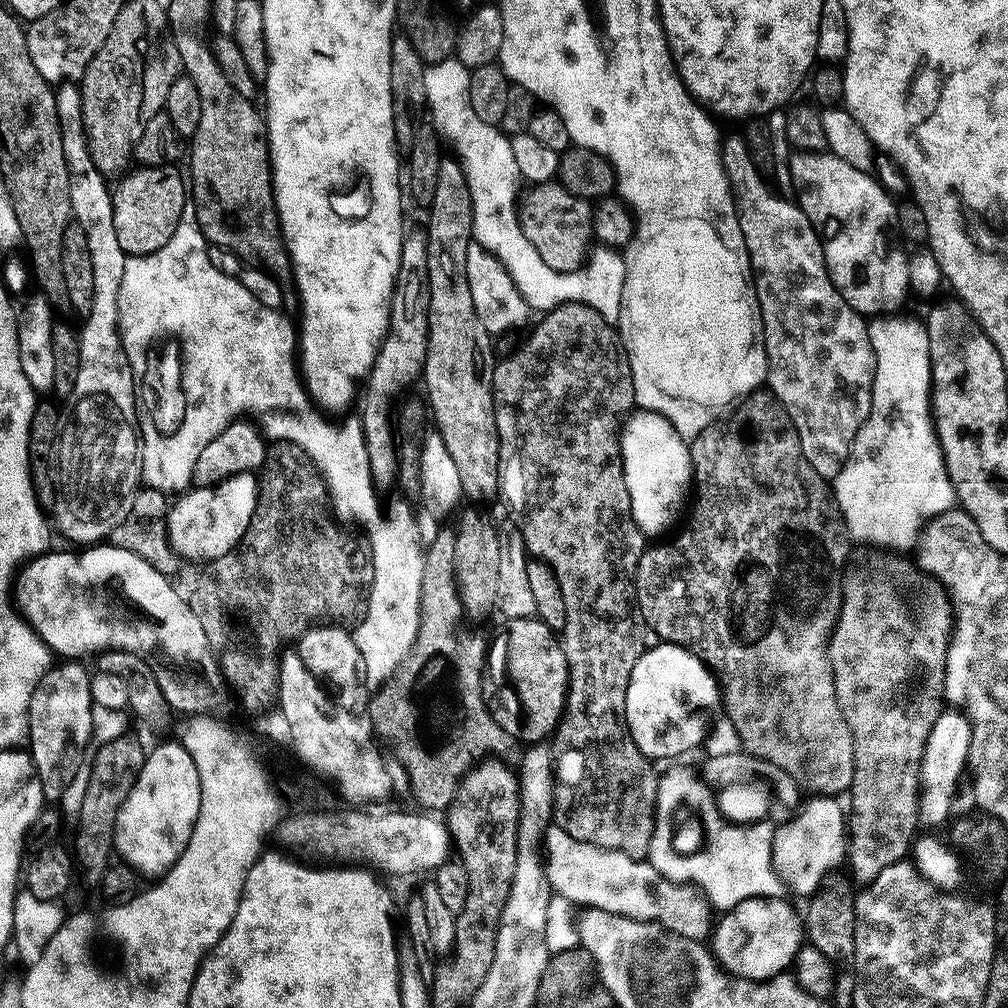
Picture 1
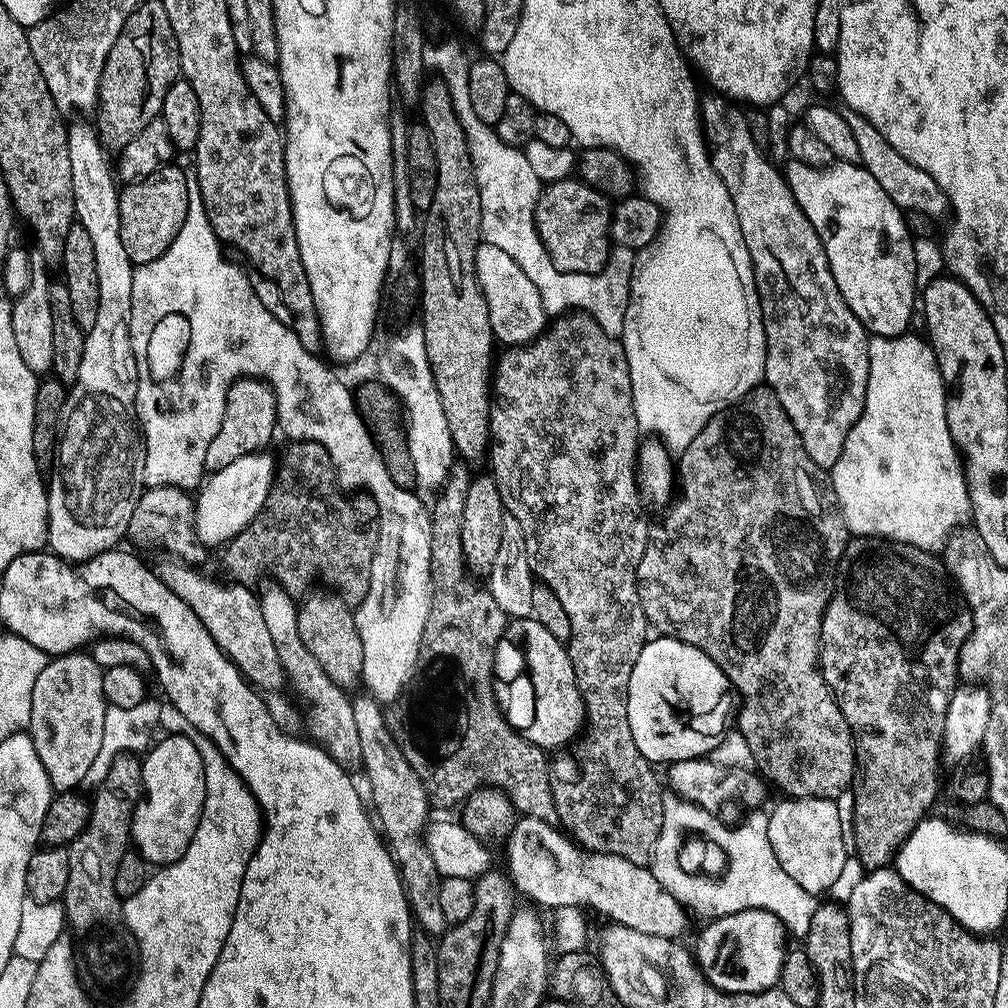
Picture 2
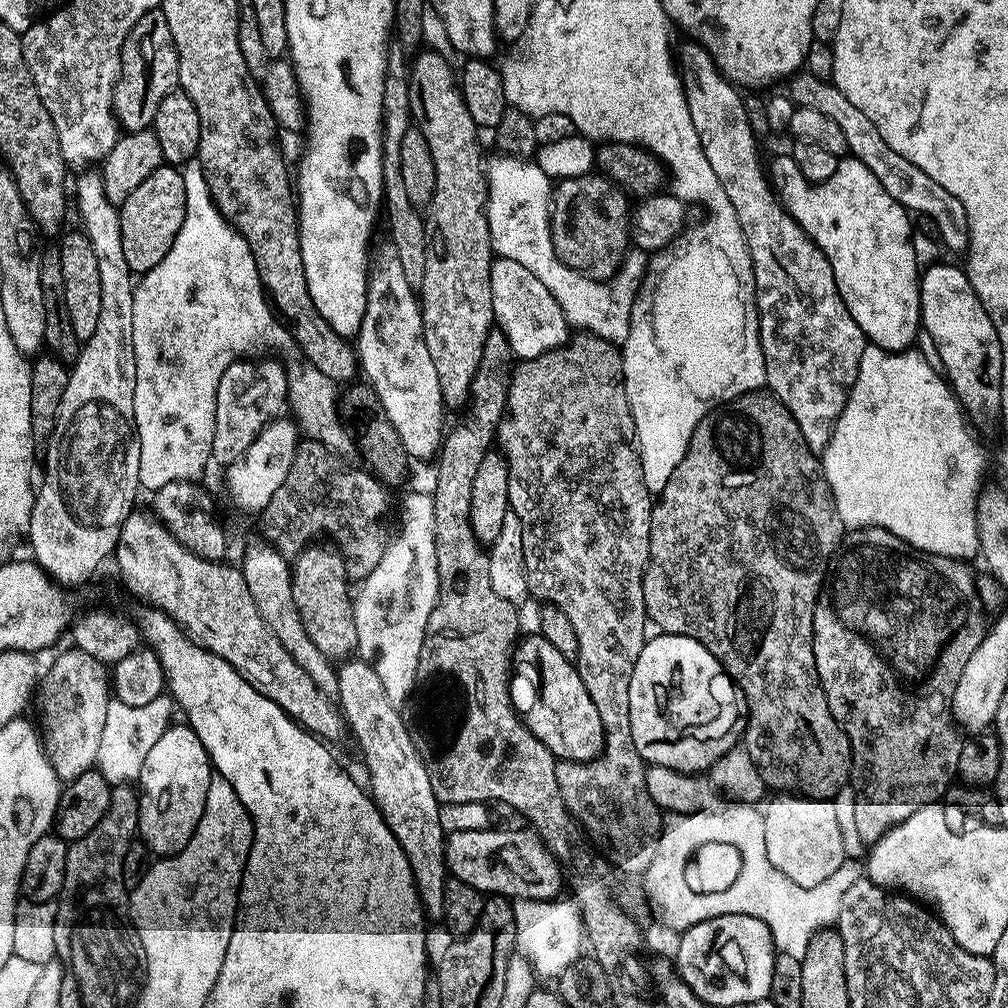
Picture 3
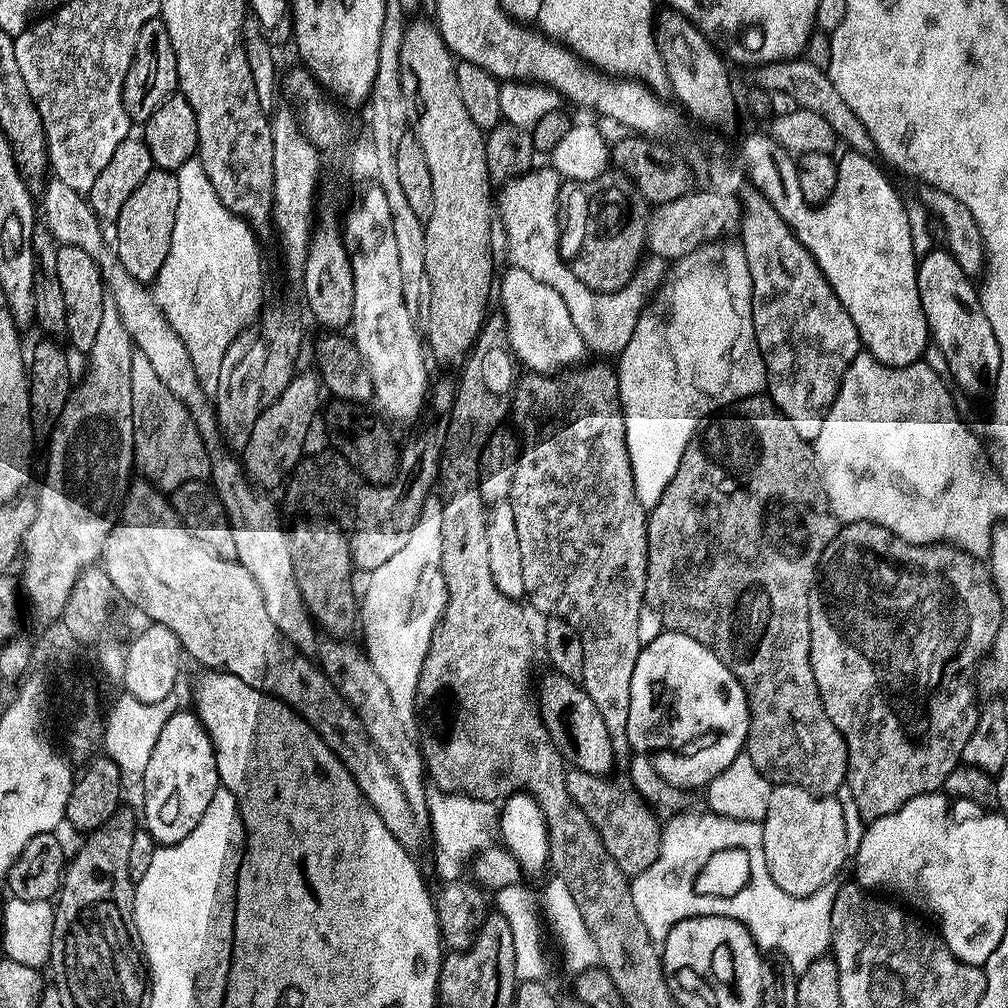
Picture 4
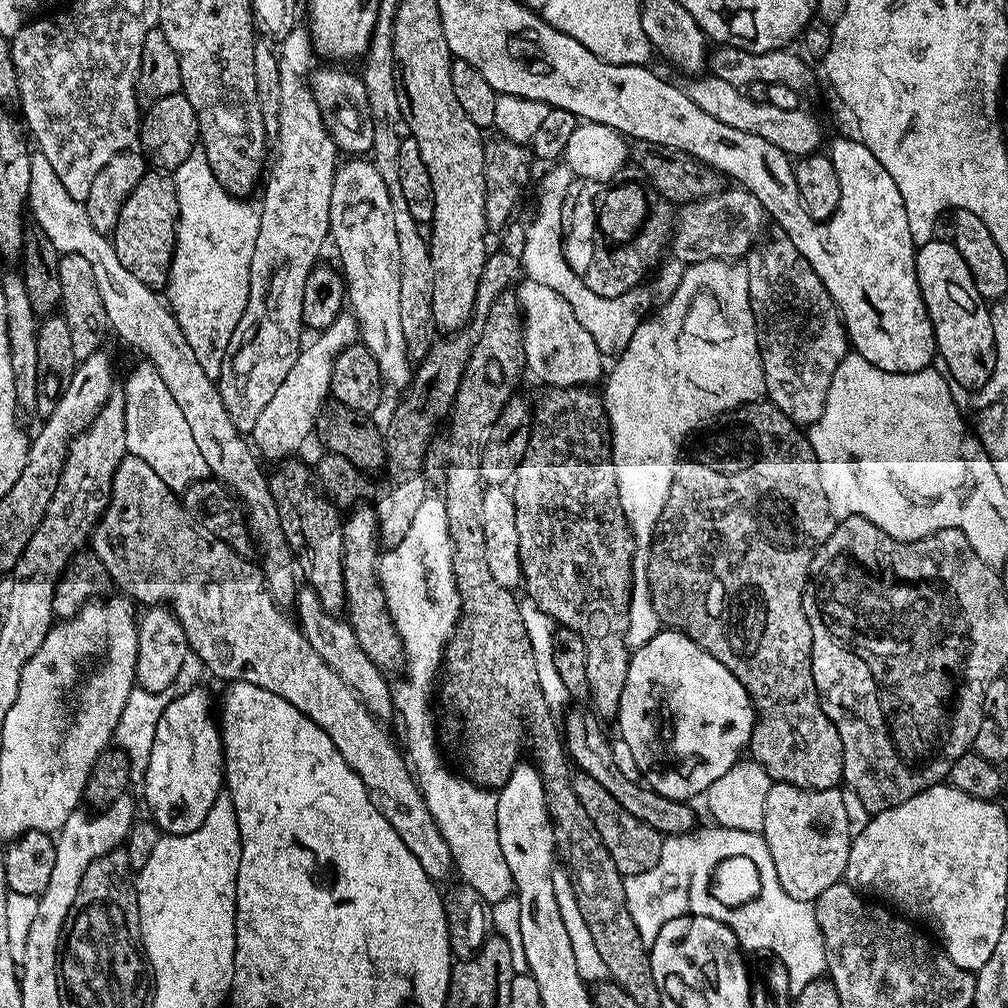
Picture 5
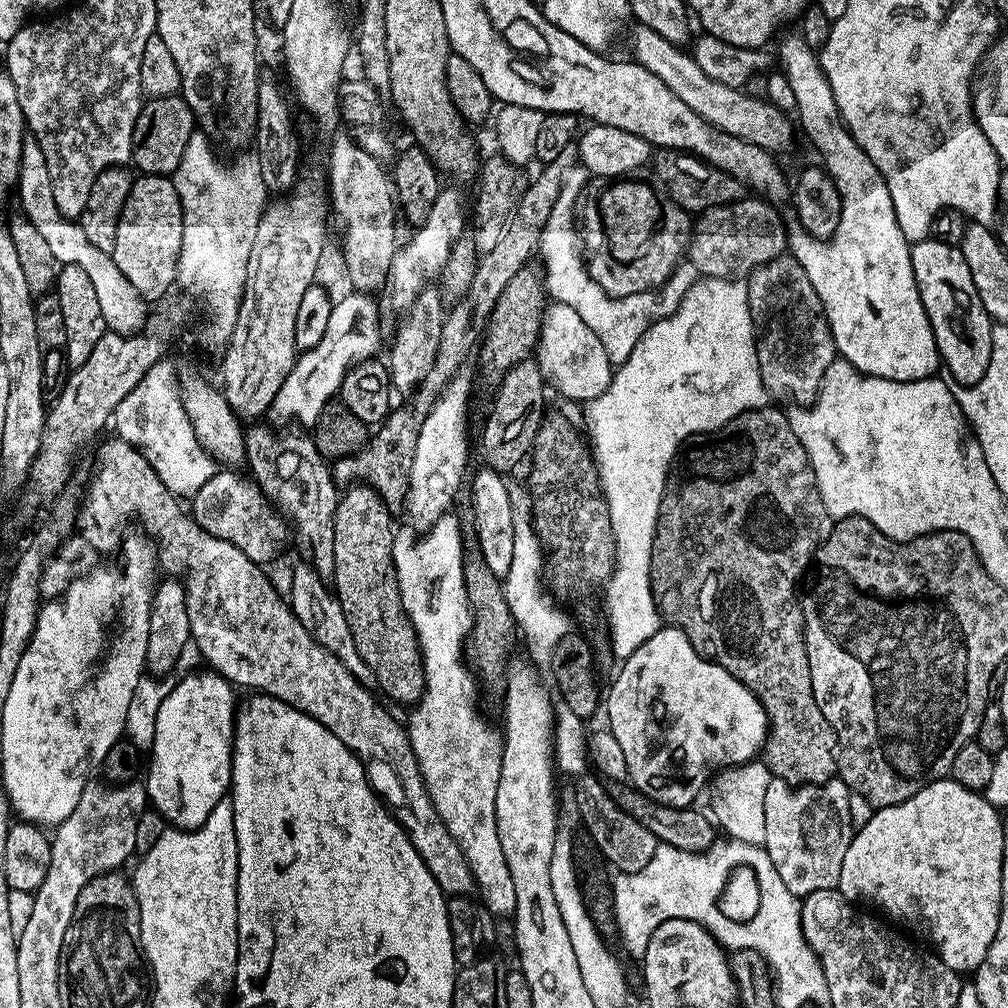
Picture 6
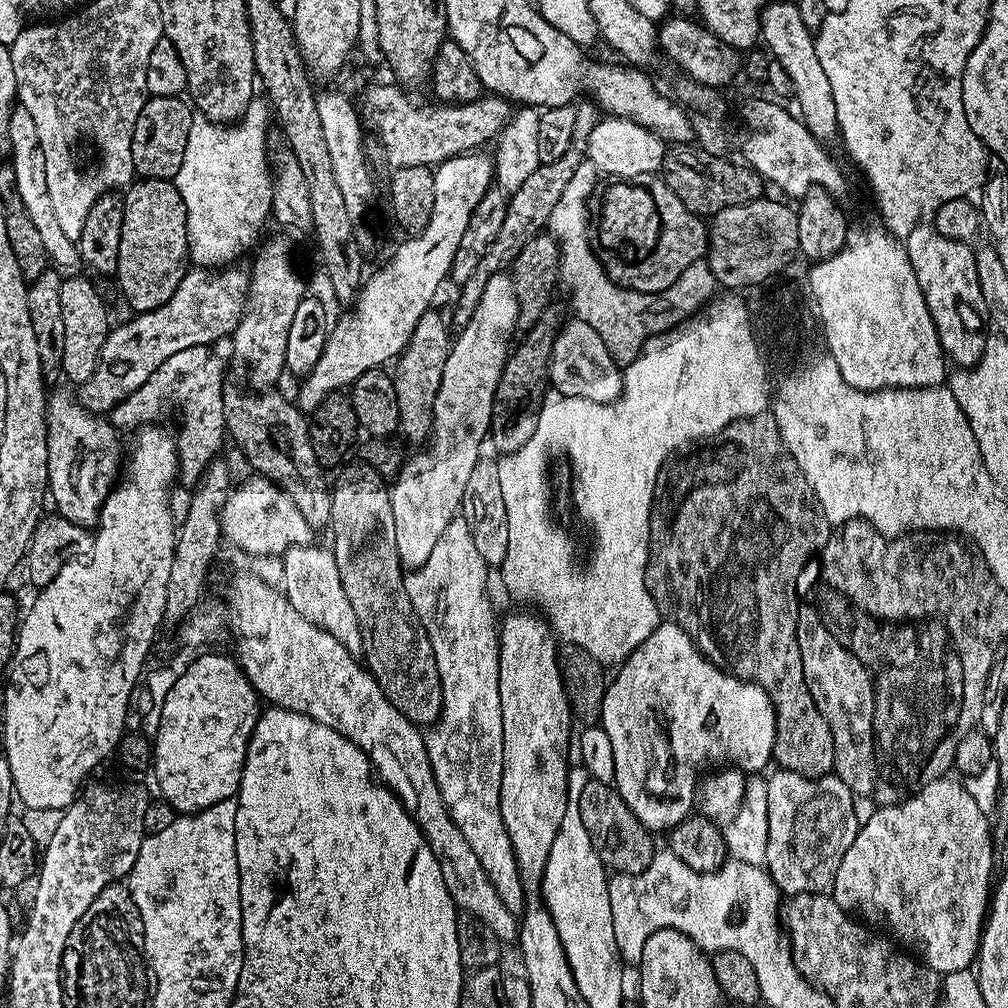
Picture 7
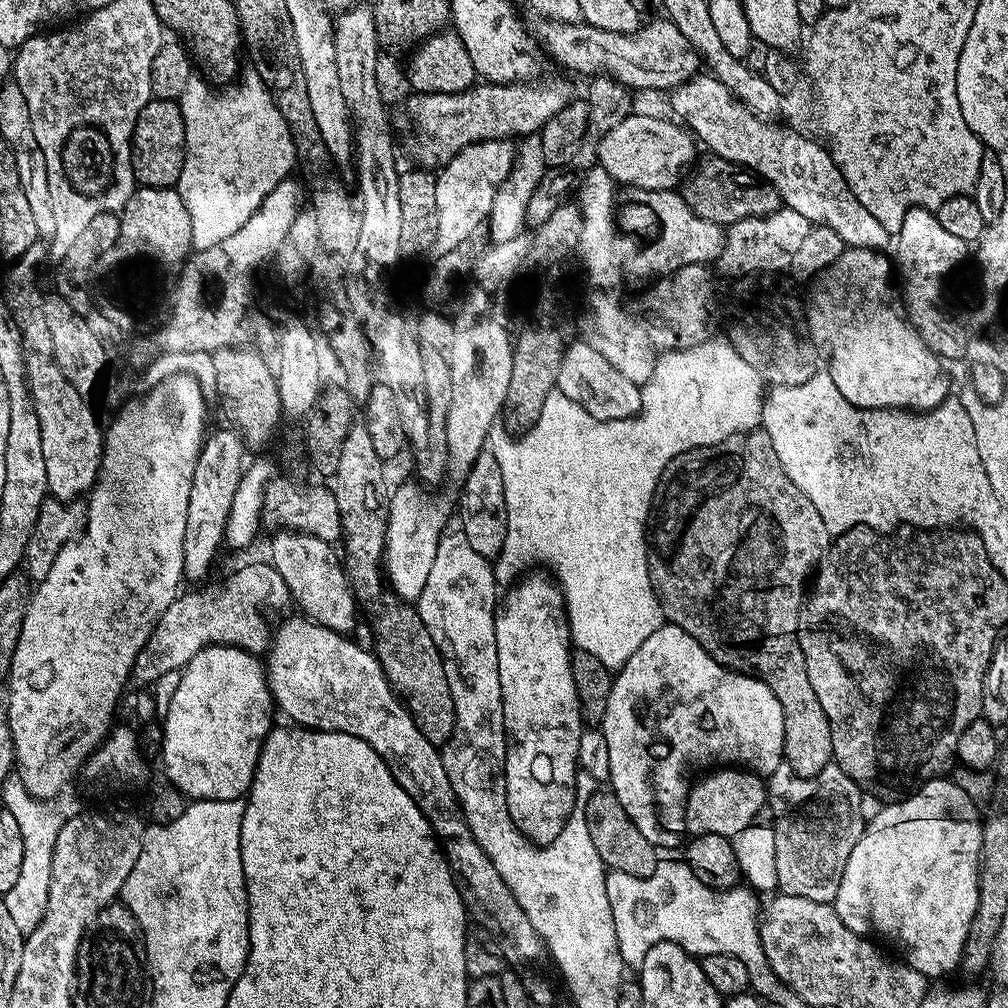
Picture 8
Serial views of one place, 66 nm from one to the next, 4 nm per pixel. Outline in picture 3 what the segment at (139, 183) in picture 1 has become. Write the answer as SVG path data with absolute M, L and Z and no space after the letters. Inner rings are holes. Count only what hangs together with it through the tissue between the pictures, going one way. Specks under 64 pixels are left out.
M161 166L135 181L131 190L130 198L118 208L122 254L126 254L130 271L143 274L154 270L154 266L170 254L170 246L174 246L174 238L178 238L178 230L182 230L186 218L186 182L179 167Z

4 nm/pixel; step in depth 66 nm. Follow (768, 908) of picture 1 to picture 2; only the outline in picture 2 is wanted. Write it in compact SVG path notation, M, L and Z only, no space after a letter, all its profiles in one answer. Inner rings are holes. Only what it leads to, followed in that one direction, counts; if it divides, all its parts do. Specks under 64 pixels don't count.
M747 908L707 921L696 940L694 955L700 972L720 992L764 992L779 985L784 965L786 929L778 917L761 908Z

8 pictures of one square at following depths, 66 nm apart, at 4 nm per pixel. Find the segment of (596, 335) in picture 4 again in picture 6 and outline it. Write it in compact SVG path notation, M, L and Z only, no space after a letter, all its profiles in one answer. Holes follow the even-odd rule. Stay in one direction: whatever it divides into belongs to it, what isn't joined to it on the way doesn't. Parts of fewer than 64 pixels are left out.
M576 163L562 174L557 201L554 202L545 228L540 232L538 256L544 259L542 279L547 295L553 301L575 310L578 318L582 318L582 322L586 322L586 326L590 326L590 330L598 334L598 342L602 342L606 358L610 358L614 366L619 366L626 362L626 358L630 358L630 350L638 346L638 338L646 334L650 325L678 310L682 298L686 298L688 291L696 285L697 280L701 279L701 274L694 265L684 262L674 270L672 277L661 288L629 296L607 296L602 286L598 286L594 278L590 278L582 255L582 236L574 227L573 217L571 220L570 217L564 216L564 204L575 202L576 195L583 190L587 180L590 180L590 173L581 163Z

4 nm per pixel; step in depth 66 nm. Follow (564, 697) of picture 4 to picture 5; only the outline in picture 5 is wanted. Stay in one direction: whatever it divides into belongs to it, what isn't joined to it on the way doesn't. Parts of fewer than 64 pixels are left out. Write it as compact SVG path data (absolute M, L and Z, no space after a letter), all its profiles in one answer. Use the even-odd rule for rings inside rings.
M591 711L588 712L572 712L565 720L562 720L562 728L566 733L566 751L571 763L583 775L594 778L594 782L602 782L604 789L614 794L614 798L624 810L634 814L638 822L646 822L646 826L657 829L661 835L687 835L693 831L698 824L696 812L692 809L693 805L683 800L666 798L655 792L653 788L645 786L641 781L631 781L624 777L621 770L618 770L617 763L614 762L609 737L604 737L604 732L600 729L601 721Z

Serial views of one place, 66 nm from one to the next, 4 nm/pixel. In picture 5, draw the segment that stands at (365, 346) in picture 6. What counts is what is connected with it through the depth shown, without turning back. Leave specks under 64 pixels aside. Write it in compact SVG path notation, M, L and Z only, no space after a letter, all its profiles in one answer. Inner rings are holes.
M341 314L335 322L319 333L321 336L312 345L301 347L298 362L286 374L282 386L278 386L274 398L266 402L262 414L258 414L258 422L254 422L254 430L250 433L251 443L255 451L265 461L279 462L293 457L304 444L307 436L313 435L316 427L316 415L325 400L329 399L330 374L332 360L344 348L349 348L358 336L358 325L351 315Z

